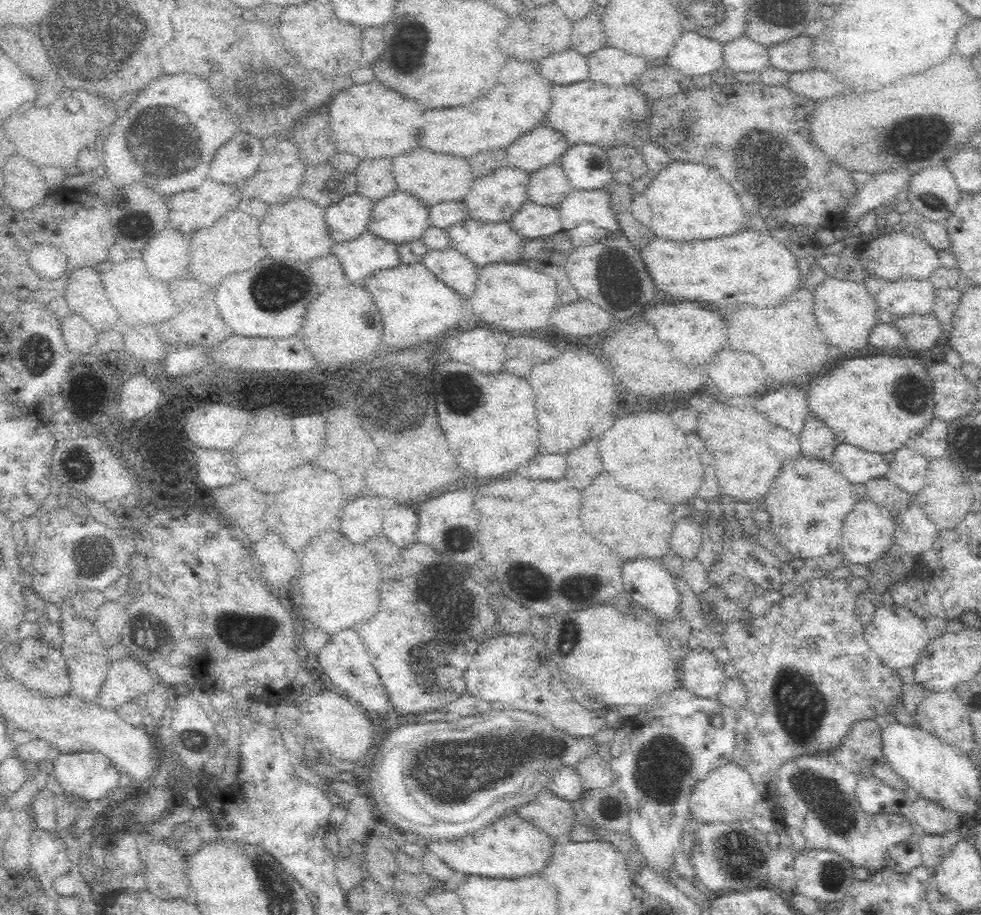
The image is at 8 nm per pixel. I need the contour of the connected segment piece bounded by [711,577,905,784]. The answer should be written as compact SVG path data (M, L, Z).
M850 577L844 582L812 578L812 582L805 583L792 597L772 606L764 618L756 618L748 630L744 630L744 626L732 626L732 622L728 622L728 626L711 626L720 634L721 644L729 651L731 671L738 675L747 690L746 702L736 713L734 762L740 764L756 784L774 780L778 766L788 758L840 748L855 722L868 719L882 723L892 721L900 697L905 705L902 676L898 669L888 667L878 654L870 650L864 638L864 626L856 615L858 597L868 591L870 584L862 577Z

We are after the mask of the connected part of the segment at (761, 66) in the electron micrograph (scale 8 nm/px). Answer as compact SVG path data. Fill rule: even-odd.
M744 37L725 42L725 61L734 70L759 73L770 68L771 56L769 47Z

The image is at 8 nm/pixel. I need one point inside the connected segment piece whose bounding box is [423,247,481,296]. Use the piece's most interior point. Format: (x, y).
(451, 265)

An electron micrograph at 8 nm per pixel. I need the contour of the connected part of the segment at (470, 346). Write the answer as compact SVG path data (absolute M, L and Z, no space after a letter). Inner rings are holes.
M488 328L458 332L446 340L446 352L452 360L466 362L480 372L498 372L504 366L504 350L510 336Z

